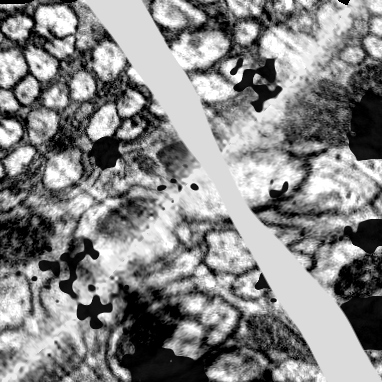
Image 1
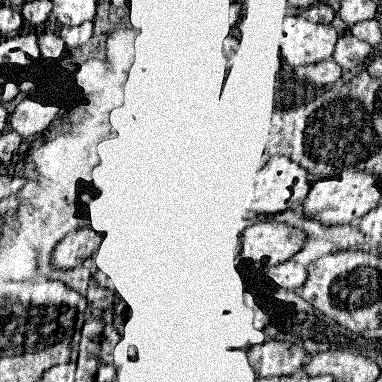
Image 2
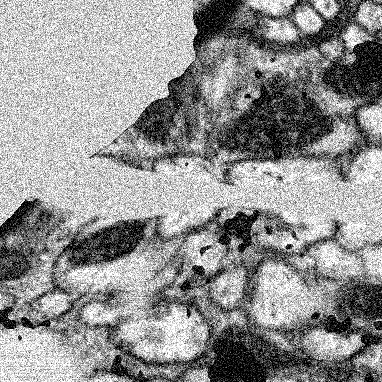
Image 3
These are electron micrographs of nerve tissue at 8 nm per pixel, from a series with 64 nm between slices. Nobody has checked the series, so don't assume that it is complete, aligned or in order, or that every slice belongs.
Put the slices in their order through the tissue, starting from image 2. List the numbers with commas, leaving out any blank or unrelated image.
2, 1, 3

